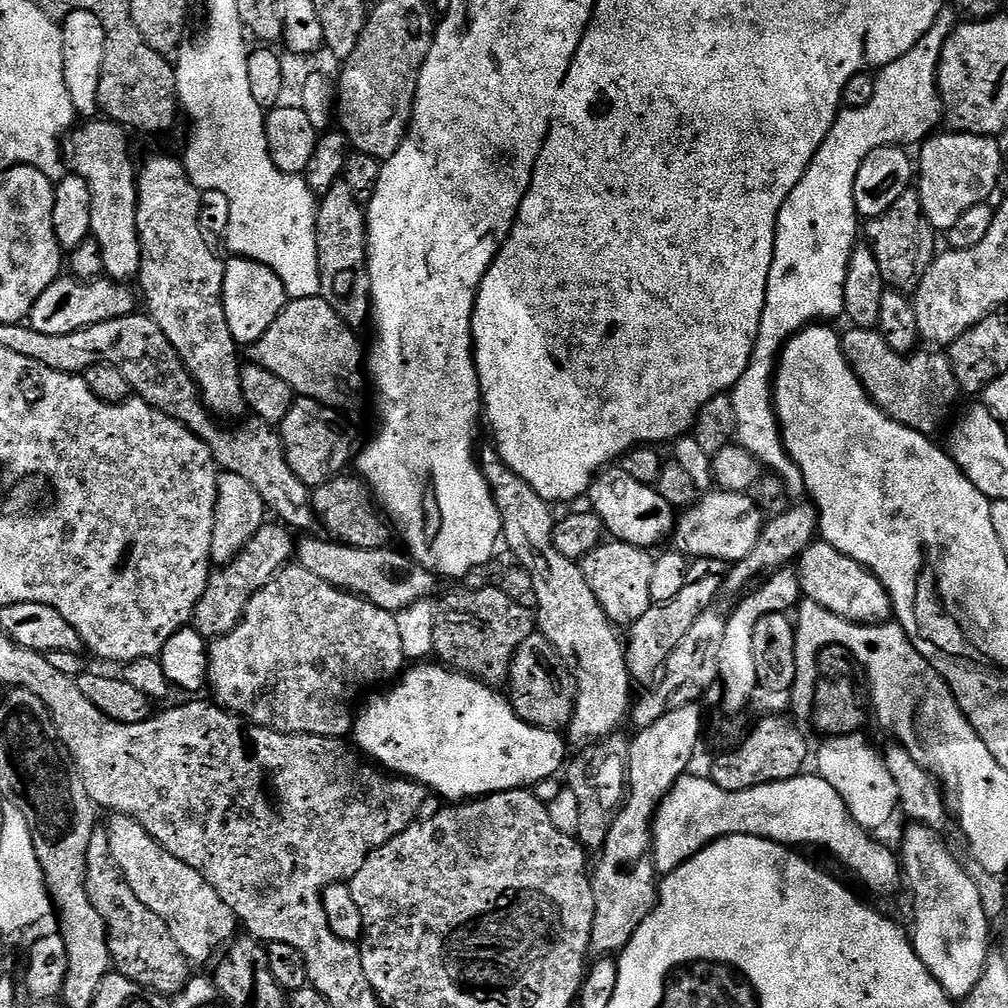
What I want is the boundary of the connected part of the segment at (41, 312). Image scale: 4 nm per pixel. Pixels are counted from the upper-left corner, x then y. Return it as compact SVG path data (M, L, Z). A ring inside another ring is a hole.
M68 274L61 275L53 284L46 286L38 302L34 302L30 313L30 327L38 330L38 334L74 334L74 330L82 330L86 326L94 326L110 318L131 316L137 311L138 296L128 287L127 283L111 278L86 281L75 279Z

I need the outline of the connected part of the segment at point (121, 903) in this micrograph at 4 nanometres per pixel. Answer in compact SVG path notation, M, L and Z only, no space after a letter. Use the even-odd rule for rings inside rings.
M100 826L94 830L90 847L86 849L86 890L94 910L98 910L106 922L113 969L162 996L171 998L181 992L190 979L190 962L186 954L178 950L178 942L174 942L174 934L170 934L166 922L162 922L154 910L142 906L138 894L130 890L130 882L126 882L118 862L114 862L110 854L107 831Z

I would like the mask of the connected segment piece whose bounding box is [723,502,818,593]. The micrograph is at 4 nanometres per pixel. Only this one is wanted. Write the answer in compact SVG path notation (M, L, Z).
M805 502L805 504L793 503L782 514L771 517L761 530L758 542L754 542L754 550L750 550L750 554L746 554L746 558L735 561L729 567L728 577L724 579L723 591L725 593L740 591L740 593L743 593L749 585L759 581L765 574L771 574L777 568L799 561L800 555L814 543L817 536L818 517L815 507L808 502Z

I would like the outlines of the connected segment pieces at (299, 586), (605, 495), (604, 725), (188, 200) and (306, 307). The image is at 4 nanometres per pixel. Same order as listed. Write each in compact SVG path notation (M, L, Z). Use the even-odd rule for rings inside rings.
M285 566L263 584L250 598L240 624L230 634L211 641L207 649L206 684L212 687L215 703L258 726L290 734L347 737L354 723L352 703L360 692L375 689L383 680L395 681L406 668L402 634L398 634L393 613L351 592L341 592L299 566Z
M609 466L596 473L596 477L592 480L592 484L588 487L586 500L589 500L591 511L595 512L596 517L604 523L604 531L613 540L621 540L630 546L638 546L639 548L655 549L655 544L660 544L664 539L673 535L676 522L678 519L677 509L670 506L670 502L666 502L666 498L662 498L662 494L658 494L658 490L651 484L643 484L635 478L630 478L630 474L626 474L626 470L622 466Z
M481 447L478 463L492 491L494 506L498 506L503 543L507 551L513 552L518 562L526 566L532 579L536 595L534 620L539 635L547 638L559 663L572 671L572 680L576 683L572 722L566 729L567 739L579 746L595 744L597 740L613 735L619 729L616 727L630 716L634 681L628 673L625 645L621 637L620 640L616 637L617 629L606 618L602 606L598 606L594 590L586 586L579 563L566 558L566 554L558 554L558 546L554 546L552 537L556 520L548 501L518 478L495 447Z
M152 156L144 168L142 164L136 189L136 233L140 239L138 283L143 303L144 300L148 303L147 315L158 322L162 334L170 338L170 346L178 350L198 386L200 399L213 417L224 422L239 421L248 412L248 404L240 393L242 360L236 357L238 345L223 309L225 261L208 249L208 240L200 229L202 193L188 177L183 159L175 160L172 156Z
M311 296L301 300L289 299L285 308L275 318L273 325L260 338L256 344L251 345L251 363L270 370L270 374L278 374L282 382L286 382L297 397L305 400L317 400L326 406L337 410L345 410L356 400L356 391L366 384L366 376L362 365L366 360L366 352L360 349L360 340L357 333L345 320L334 314L334 306L326 302L323 296Z

